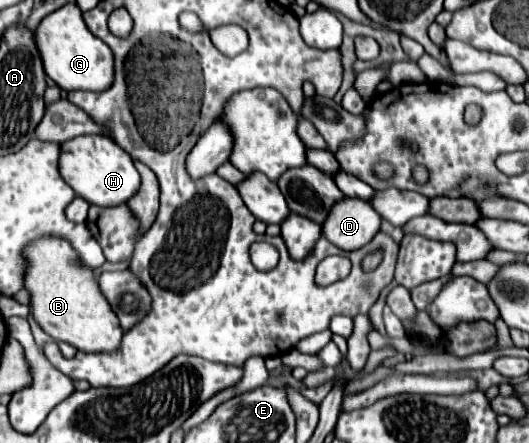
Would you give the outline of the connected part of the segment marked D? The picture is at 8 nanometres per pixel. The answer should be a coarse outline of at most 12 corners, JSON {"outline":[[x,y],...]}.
{"outline":[[347,198],[329,210],[323,236],[357,250],[381,228],[369,202]]}

